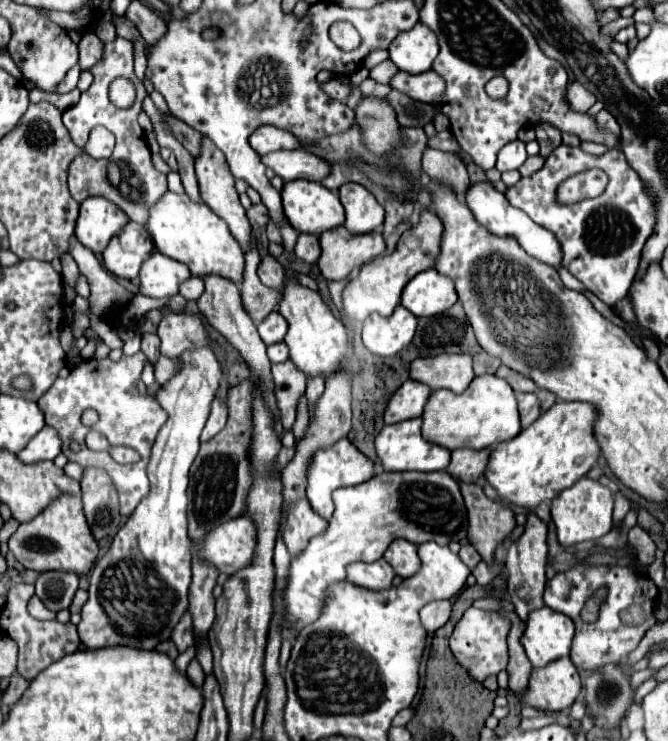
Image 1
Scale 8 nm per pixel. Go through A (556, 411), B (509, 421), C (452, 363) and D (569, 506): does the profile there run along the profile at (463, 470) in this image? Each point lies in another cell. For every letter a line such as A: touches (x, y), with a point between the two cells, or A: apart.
A: touches (487, 464)
B: touches (471, 448)
C: apart
D: apart

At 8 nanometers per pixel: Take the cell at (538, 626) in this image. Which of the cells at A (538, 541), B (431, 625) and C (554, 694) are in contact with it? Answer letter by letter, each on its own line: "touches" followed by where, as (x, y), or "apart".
A: touches (533, 611)
B: apart
C: touches (551, 661)

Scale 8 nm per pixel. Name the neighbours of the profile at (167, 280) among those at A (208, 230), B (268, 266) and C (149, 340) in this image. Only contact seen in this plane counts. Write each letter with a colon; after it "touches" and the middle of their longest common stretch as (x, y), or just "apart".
A: touches (177, 260)
B: apart
C: apart

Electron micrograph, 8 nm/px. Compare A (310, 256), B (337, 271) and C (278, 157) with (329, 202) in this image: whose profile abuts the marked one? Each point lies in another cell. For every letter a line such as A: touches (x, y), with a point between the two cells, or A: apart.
A: touches (309, 233)
B: touches (331, 229)
C: touches (303, 179)

